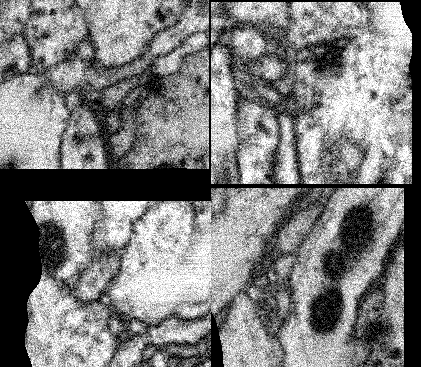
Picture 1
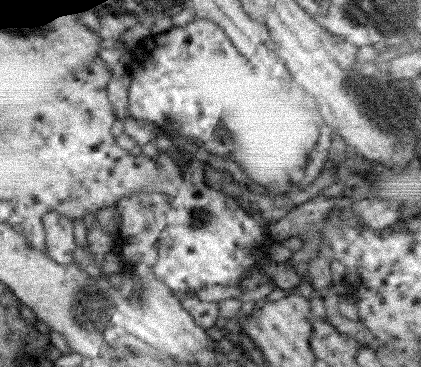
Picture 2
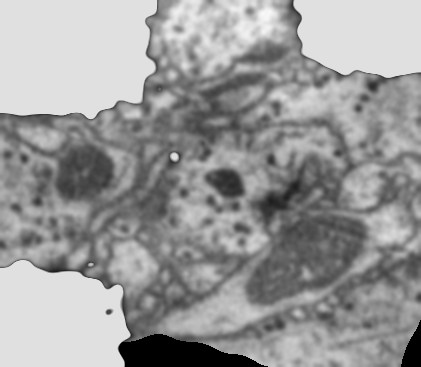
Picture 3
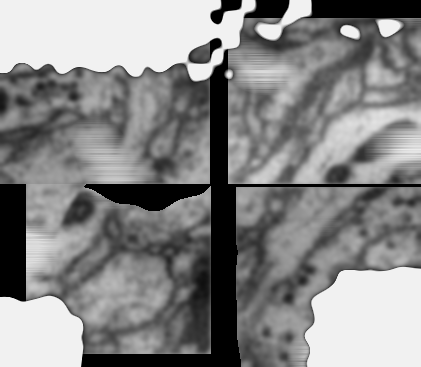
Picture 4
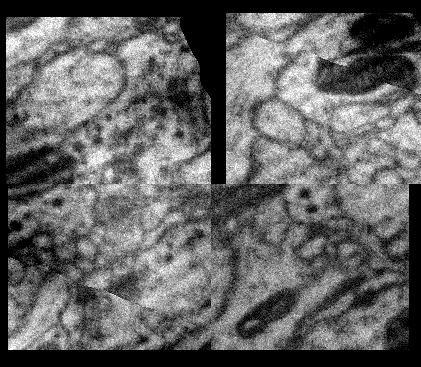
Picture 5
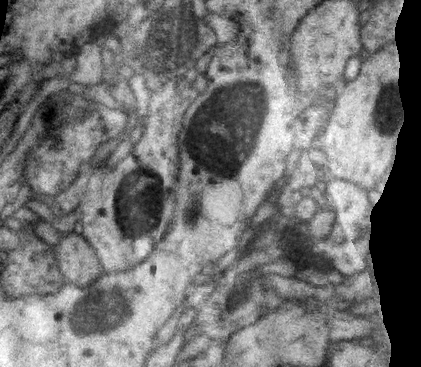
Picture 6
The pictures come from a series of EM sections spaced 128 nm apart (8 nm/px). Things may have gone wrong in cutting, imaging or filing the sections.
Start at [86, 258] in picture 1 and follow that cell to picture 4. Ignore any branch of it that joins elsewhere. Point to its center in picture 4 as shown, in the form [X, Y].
[61, 198]

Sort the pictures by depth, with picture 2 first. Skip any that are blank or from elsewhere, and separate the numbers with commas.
2, 3, 6, 5, 4, 1

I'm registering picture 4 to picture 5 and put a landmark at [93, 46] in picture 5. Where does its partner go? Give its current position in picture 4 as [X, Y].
[160, 241]

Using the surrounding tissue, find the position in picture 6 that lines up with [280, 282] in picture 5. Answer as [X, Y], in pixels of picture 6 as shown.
[272, 283]

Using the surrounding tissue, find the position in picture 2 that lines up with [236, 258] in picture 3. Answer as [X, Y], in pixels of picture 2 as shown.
[184, 290]

